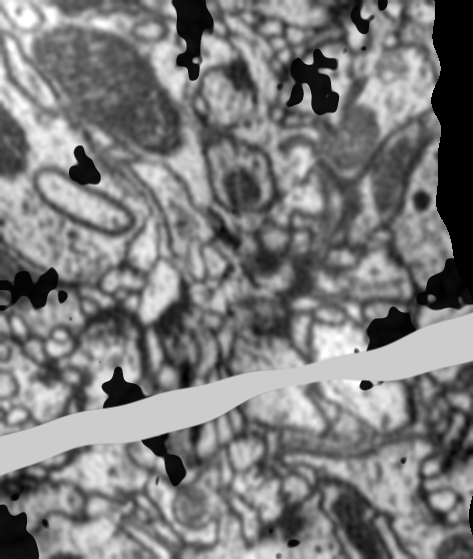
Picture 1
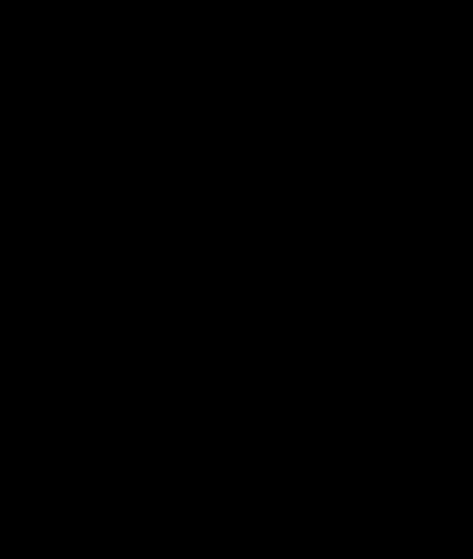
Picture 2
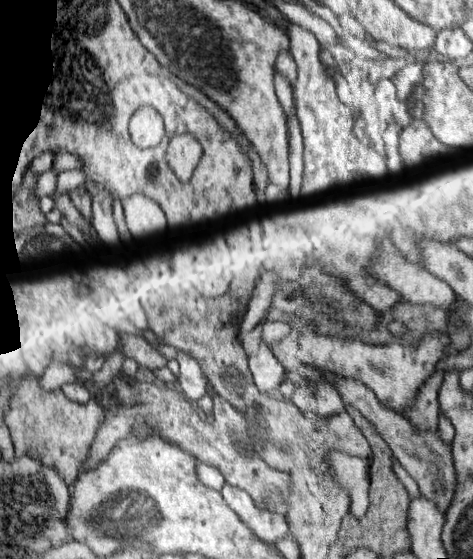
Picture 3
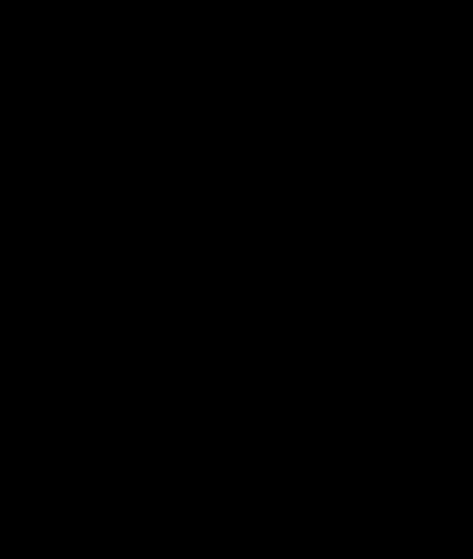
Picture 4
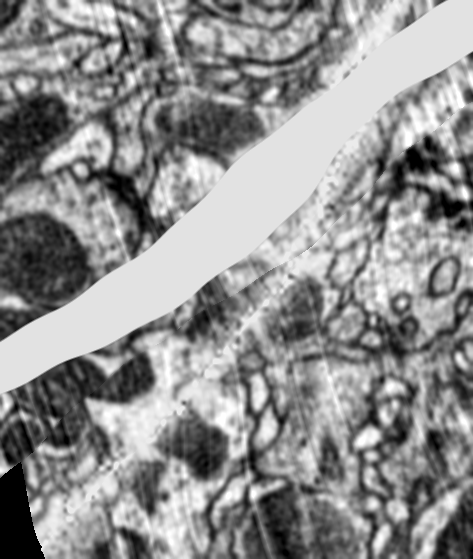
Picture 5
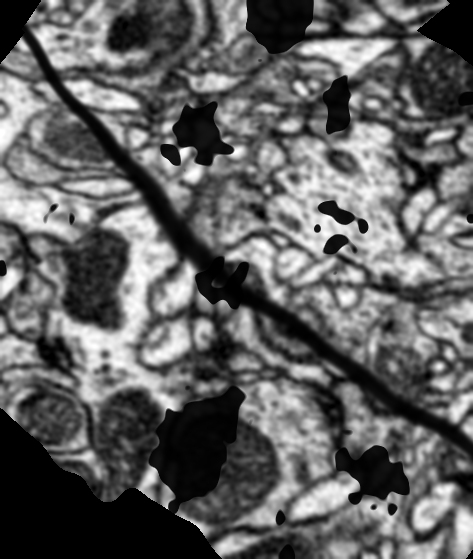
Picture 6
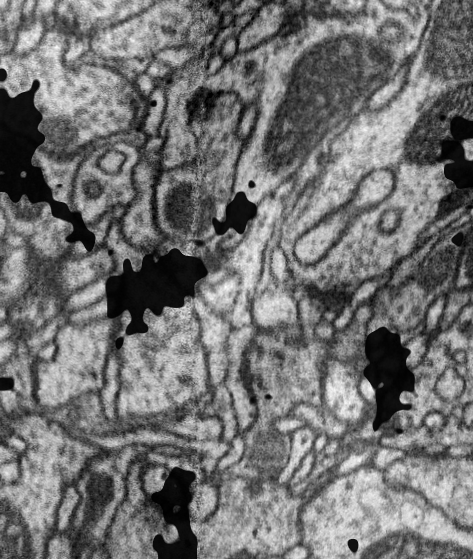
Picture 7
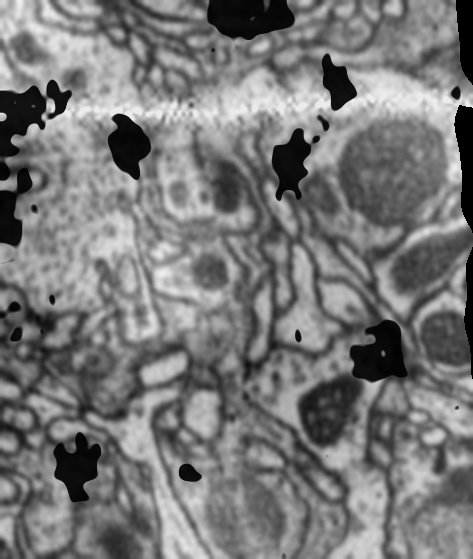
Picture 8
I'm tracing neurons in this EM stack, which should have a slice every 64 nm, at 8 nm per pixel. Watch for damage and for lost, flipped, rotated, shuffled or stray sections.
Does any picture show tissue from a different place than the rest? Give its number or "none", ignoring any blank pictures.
none

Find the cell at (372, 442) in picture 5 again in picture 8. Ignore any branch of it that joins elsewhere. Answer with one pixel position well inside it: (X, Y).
(199, 413)

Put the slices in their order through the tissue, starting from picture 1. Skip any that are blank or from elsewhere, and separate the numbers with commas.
1, 7, 3, 8, 6, 5

